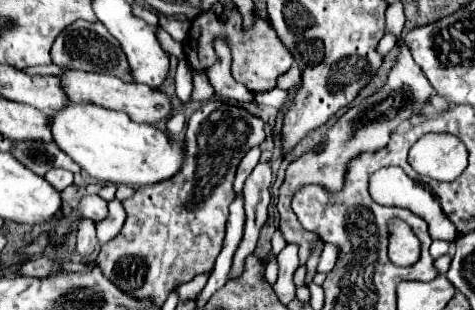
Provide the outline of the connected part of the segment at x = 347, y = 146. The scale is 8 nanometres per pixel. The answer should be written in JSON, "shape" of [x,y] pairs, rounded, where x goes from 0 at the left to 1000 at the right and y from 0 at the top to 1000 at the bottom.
{"shape":[[[857,152],[844,158],[844,177],[840,177],[840,197],[836,210],[823,223],[819,235],[819,255],[815,268],[789,300],[781,306],[777,319],[760,326],[756,339],[739,345],[680,442],[680,481],[676,494],[663,481],[646,487],[638,506],[629,506],[625,519],[617,519],[608,539],[604,539],[604,565],[600,565],[600,584],[587,610],[587,648],[583,648],[583,674],[587,674],[587,694],[592,694],[592,719],[587,719],[587,739],[600,765],[604,784],[621,784],[629,790],[629,835],[634,848],[646,842],[651,829],[651,810],[655,810],[655,777],[667,771],[663,752],[651,752],[642,745],[625,700],[617,694],[613,681],[613,635],[617,623],[638,603],[638,597],[651,597],[651,590],[663,590],[663,597],[680,597],[684,610],[693,616],[714,616],[718,597],[722,597],[722,565],[726,565],[726,539],[735,526],[735,513],[743,513],[752,494],[764,494],[764,487],[798,487],[802,474],[815,468],[819,455],[819,435],[827,423],[840,423],[844,403],[853,410],[882,390],[886,377],[886,345],[899,332],[903,306],[907,306],[907,274],[899,261],[899,248],[891,242],[886,216],[869,197],[865,171]]]}

